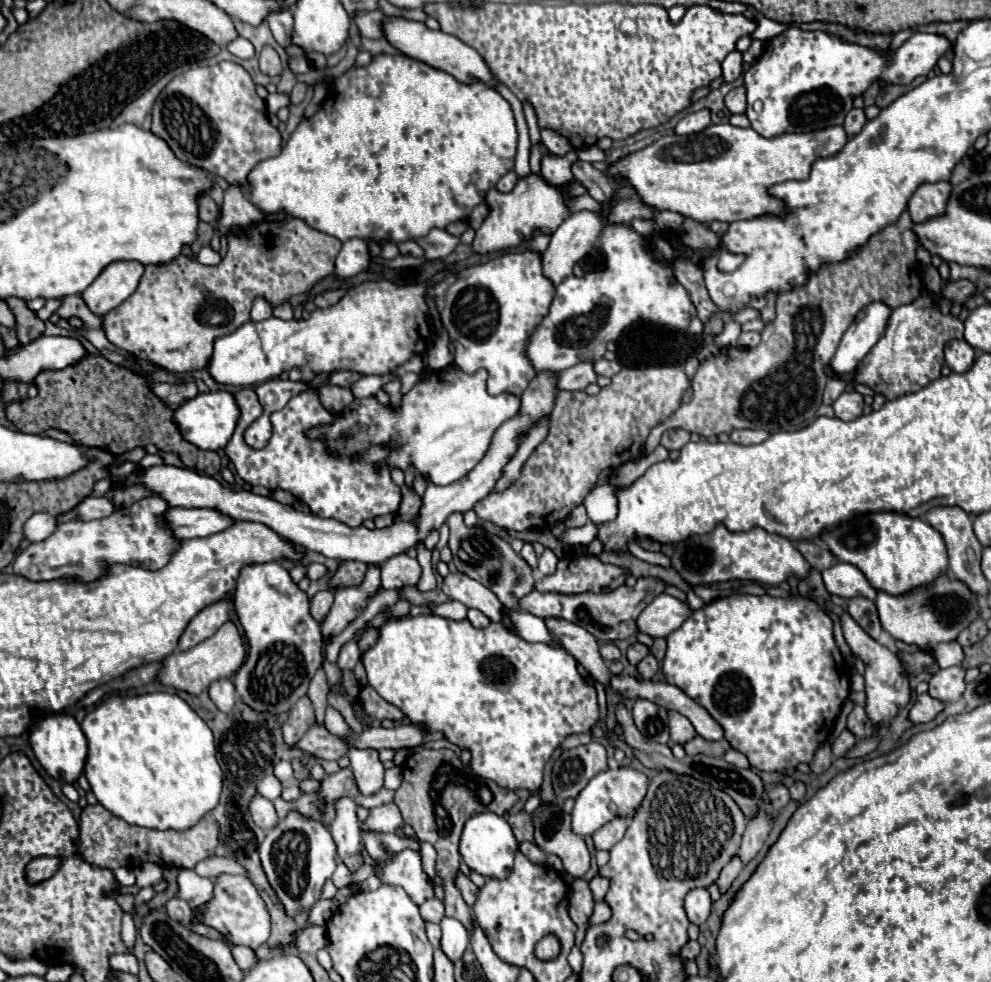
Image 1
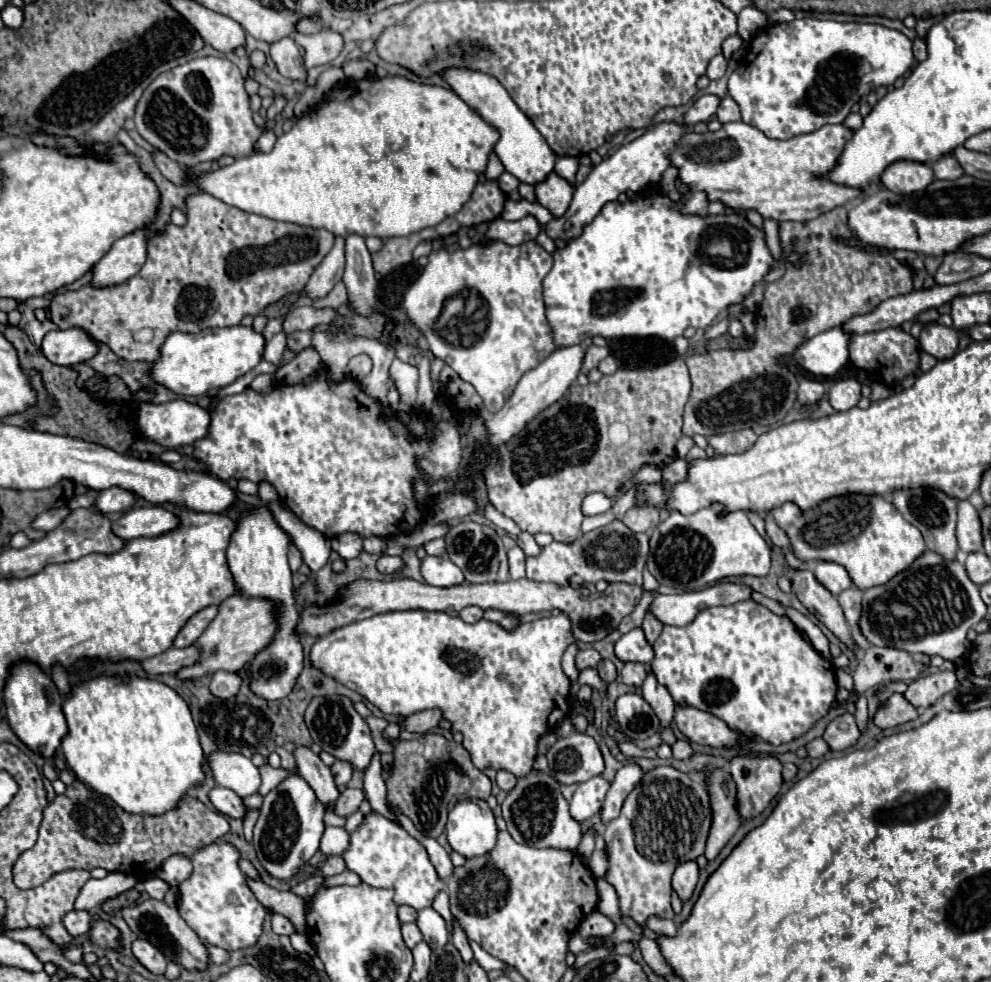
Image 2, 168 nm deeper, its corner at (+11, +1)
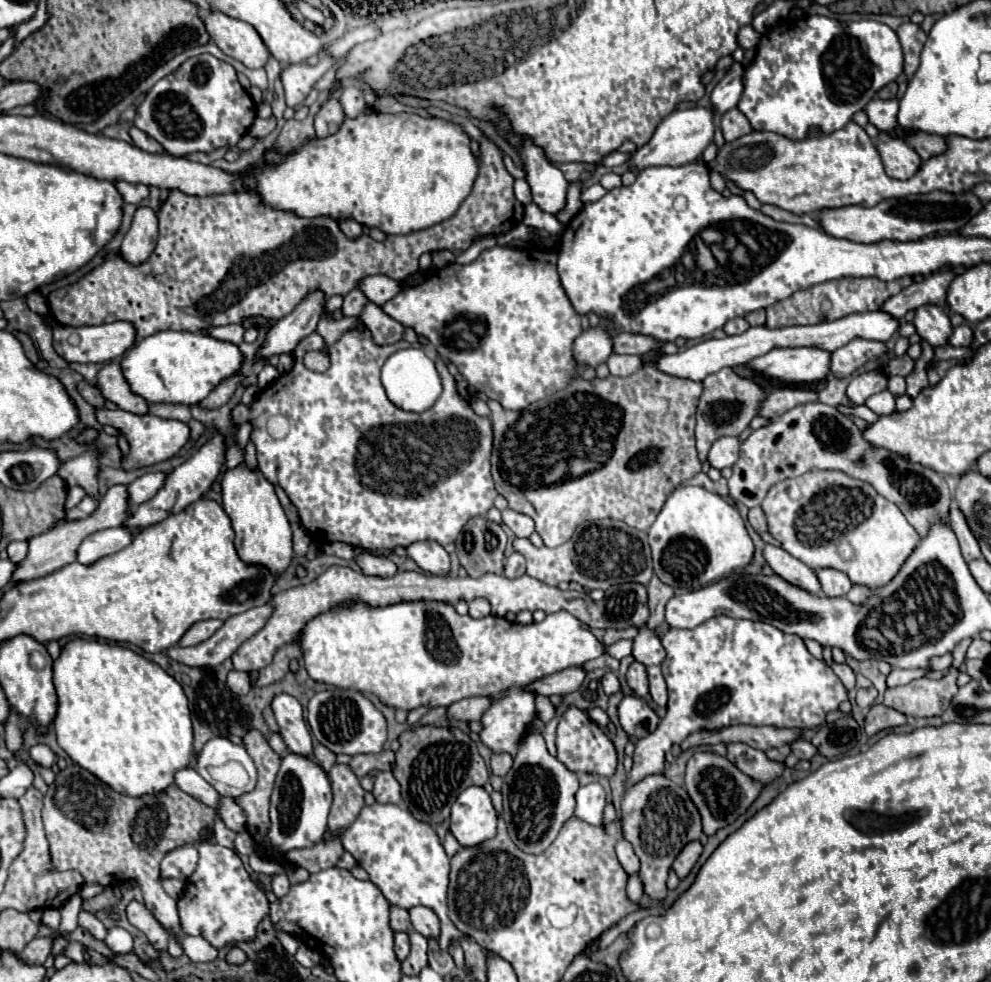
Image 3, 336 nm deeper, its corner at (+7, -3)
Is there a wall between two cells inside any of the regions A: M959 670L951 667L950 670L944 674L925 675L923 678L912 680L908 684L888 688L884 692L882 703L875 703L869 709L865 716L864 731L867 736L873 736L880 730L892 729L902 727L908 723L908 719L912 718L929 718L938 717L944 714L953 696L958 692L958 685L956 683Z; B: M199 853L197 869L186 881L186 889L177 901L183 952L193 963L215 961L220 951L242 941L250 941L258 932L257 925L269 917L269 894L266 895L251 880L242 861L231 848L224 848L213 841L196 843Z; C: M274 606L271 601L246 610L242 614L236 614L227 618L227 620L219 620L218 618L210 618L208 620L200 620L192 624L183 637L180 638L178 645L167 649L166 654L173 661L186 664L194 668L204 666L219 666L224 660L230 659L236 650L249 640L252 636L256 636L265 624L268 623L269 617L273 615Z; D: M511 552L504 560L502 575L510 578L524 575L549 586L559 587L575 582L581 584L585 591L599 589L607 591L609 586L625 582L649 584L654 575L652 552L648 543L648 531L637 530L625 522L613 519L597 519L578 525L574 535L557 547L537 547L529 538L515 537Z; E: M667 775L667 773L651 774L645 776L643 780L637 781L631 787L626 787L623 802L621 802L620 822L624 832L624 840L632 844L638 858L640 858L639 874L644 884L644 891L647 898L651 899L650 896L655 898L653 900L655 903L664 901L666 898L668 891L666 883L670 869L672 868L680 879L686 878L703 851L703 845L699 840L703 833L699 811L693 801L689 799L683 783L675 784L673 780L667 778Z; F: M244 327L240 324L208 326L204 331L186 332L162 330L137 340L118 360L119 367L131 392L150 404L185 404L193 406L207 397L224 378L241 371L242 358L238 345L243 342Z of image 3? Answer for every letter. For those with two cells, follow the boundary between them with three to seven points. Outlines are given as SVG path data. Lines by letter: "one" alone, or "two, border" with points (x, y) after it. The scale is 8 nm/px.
A: two, border (882, 703), (901, 711), (908, 718)
B: two, border (182, 935), (201, 935), (220, 950)
C: two, border (223, 621), (207, 639), (190, 646), (178, 645)
D: two, border (511, 551), (517, 551), (523, 556), (526, 574)
E: two, border (698, 840), (690, 840), (676, 854), (672, 861), (672, 867)
F: two, border (203, 333), (215, 339), (221, 339), (237, 345)

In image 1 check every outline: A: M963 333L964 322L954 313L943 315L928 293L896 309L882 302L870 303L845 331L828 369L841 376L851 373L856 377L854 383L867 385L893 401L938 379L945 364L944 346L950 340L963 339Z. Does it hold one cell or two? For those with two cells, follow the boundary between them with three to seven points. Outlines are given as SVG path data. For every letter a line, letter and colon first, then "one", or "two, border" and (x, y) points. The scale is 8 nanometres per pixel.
A: two, border (893, 309), (887, 317), (887, 323), (883, 332), (859, 361), (853, 375)

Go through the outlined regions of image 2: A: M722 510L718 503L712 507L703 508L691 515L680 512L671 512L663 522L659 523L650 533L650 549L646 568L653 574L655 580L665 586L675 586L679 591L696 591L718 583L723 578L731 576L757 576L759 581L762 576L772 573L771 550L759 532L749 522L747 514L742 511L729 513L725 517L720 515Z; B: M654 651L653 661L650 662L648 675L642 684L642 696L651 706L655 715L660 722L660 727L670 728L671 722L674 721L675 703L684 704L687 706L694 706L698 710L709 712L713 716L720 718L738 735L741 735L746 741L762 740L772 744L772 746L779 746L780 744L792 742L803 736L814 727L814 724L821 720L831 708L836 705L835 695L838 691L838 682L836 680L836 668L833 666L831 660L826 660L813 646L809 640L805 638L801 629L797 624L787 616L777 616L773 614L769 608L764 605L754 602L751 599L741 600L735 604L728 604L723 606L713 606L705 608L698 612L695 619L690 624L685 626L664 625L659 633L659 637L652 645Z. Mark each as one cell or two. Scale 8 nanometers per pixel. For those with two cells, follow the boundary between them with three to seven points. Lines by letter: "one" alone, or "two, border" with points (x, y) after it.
A: one
B: two, border (649, 669), (663, 686), (675, 702)

